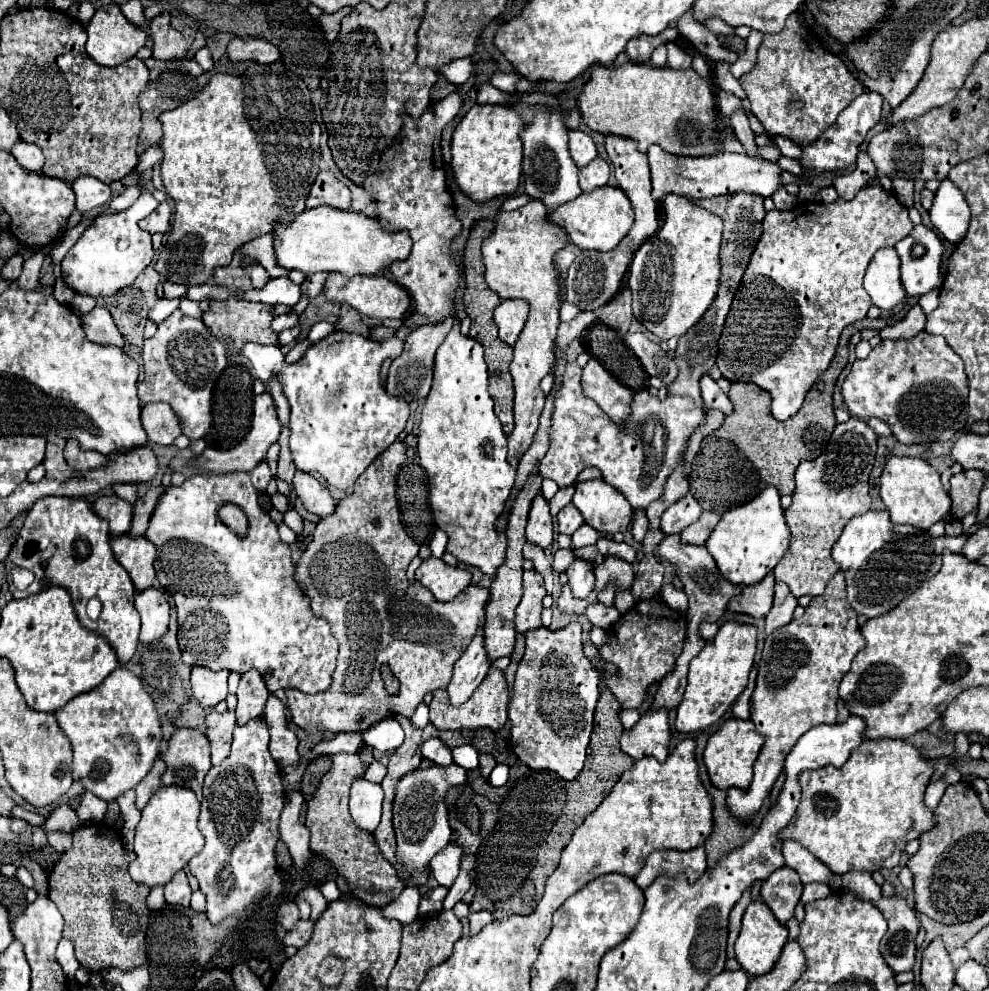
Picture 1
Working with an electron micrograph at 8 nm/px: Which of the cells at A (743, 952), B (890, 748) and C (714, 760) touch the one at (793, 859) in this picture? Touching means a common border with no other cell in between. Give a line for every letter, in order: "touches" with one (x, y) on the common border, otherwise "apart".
A: apart
B: touches (812, 855)
C: apart

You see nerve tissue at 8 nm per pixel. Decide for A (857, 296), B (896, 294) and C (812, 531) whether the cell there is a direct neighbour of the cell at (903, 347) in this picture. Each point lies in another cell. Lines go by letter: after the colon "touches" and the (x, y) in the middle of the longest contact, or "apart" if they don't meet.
A: apart
B: apart
C: touches (858, 417)

